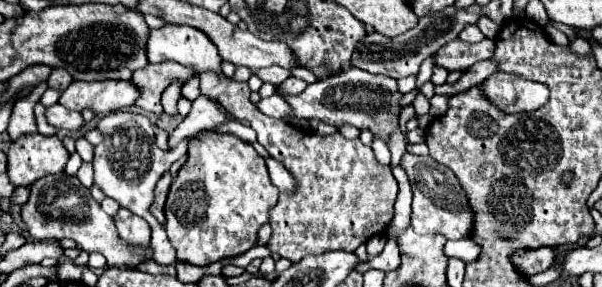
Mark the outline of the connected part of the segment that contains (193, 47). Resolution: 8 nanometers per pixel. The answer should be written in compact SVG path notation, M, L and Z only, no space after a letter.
M165 25L163 29L151 31L151 39L147 41L147 57L149 57L149 63L175 61L175 63L181 63L181 65L193 69L195 77L189 79L187 85L183 85L183 95L191 101L199 95L199 75L203 71L213 71L217 75L223 75L223 71L221 71L223 57L219 55L219 49L215 47L215 43L211 43L211 39L207 39L207 35L203 31L189 27L189 25Z

